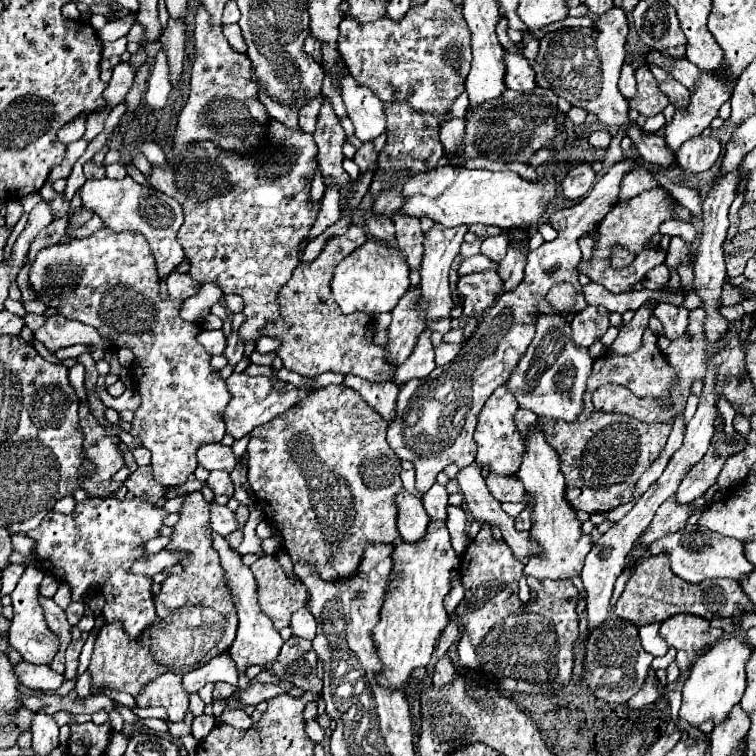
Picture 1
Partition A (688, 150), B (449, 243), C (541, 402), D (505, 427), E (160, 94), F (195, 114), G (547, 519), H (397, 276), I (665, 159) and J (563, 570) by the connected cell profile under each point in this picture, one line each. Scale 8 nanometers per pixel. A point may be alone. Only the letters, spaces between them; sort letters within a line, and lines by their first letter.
A
B
C
D
E
F
G J
H
I

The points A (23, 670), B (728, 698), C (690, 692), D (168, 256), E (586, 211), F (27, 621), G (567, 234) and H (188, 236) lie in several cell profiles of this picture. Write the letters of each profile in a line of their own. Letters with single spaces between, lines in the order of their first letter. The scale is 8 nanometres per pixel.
A
B C
D
E G
F
H

